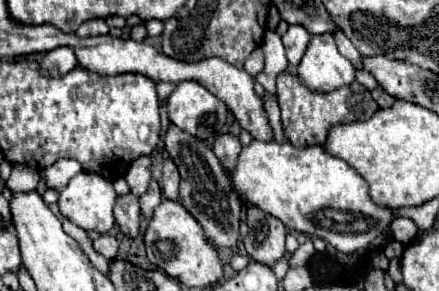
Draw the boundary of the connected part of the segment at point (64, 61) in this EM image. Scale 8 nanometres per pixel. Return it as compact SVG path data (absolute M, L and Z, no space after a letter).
M61 46L61 48L49 50L39 64L45 76L65 76L65 72L71 72L77 66L77 58L71 48Z

